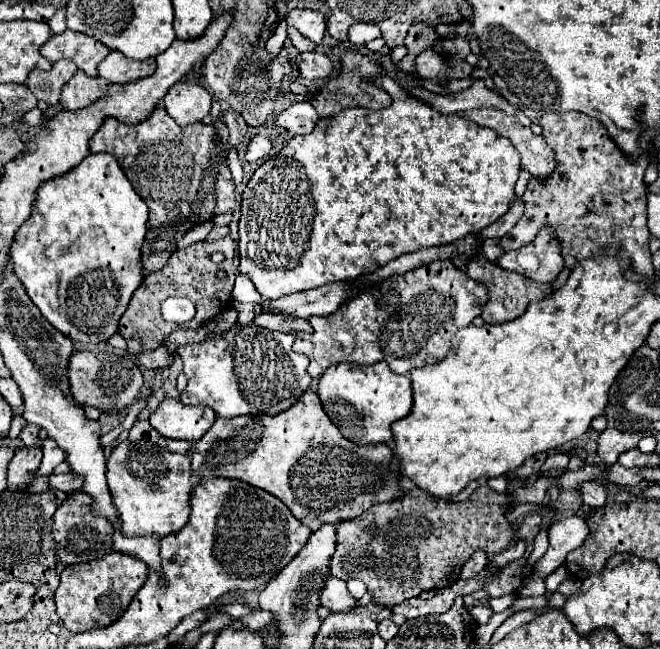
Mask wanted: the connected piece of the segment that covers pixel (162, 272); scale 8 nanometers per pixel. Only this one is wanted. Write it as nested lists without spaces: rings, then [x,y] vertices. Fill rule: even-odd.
[[[229,235],[219,239],[219,241],[213,241],[213,243],[193,243],[193,245],[185,247],[185,249],[173,251],[171,257],[169,257],[169,263],[163,269],[159,269],[159,271],[151,273],[149,277],[145,277],[143,283],[133,293],[127,311],[119,319],[119,335],[125,337],[125,341],[129,345],[129,351],[139,353],[143,349],[155,349],[155,347],[159,347],[163,343],[163,339],[171,331],[177,329],[177,323],[167,323],[163,319],[163,315],[161,315],[161,301],[167,299],[167,297],[193,299],[193,303],[197,307],[197,313],[195,313],[193,321],[185,323],[183,327],[199,329],[203,323],[207,323],[211,317],[215,317],[219,311],[223,311],[223,307],[225,307],[225,281],[221,281],[217,277],[217,271],[221,271],[221,269],[227,273],[227,307],[229,307],[229,293],[231,293],[235,277],[239,273],[235,261],[233,261],[235,251],[237,251],[237,245]],[[213,251],[221,251],[225,255],[225,261],[221,265],[209,261],[209,255]]]

